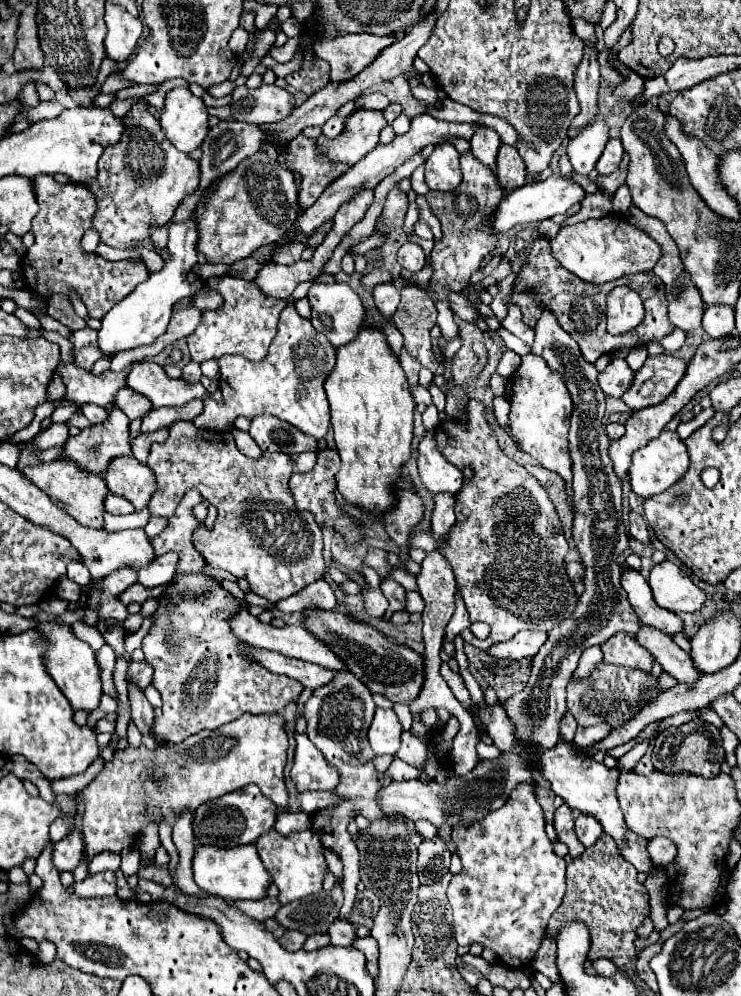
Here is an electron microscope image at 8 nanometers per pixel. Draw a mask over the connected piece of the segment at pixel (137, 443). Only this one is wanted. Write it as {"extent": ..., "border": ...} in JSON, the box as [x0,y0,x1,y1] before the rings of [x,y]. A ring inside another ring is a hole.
{"extent":[131,428,169,460],"border":[[[163,428],[163,430],[157,430],[157,432],[147,432],[147,434],[141,434],[137,436],[133,442],[131,442],[131,448],[133,448],[133,456],[137,460],[147,460],[149,456],[149,448],[153,442],[165,442],[169,436],[169,430]]]}

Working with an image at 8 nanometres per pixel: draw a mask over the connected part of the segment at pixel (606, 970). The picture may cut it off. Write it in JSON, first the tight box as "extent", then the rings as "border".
{"extent":[592,959,617,977],"border":[[[597,959],[592,962],[598,975],[611,977],[617,972],[617,967],[608,959]]]}

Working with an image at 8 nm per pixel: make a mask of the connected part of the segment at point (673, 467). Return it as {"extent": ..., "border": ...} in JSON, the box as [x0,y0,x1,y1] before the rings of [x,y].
{"extent":[629,430,689,498],"border":[[[663,430],[655,440],[649,440],[647,446],[639,448],[633,454],[633,464],[629,468],[629,484],[637,496],[651,498],[673,486],[687,472],[687,468],[689,468],[689,456],[685,444],[679,440],[677,432]]]}

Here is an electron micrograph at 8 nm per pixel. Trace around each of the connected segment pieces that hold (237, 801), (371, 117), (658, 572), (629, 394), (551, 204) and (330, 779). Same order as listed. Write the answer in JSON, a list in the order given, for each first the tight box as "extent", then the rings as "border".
[{"extent":[193,784,277,848],"border":[[[249,784],[247,788],[225,794],[217,800],[201,804],[193,814],[193,832],[195,844],[213,844],[219,848],[233,848],[243,844],[253,844],[261,834],[269,832],[277,818],[277,806],[263,796],[257,784]]]},{"extent":[317,110,387,166],"border":[[[357,110],[347,118],[345,130],[337,138],[317,138],[317,152],[327,156],[327,162],[353,166],[375,148],[383,126],[387,126],[387,122],[379,110]]]},{"extent":[649,562,705,614],"border":[[[661,562],[651,568],[649,586],[655,602],[675,614],[697,612],[705,602],[705,592],[693,584],[693,580],[681,572],[673,562]]]},{"extent":[621,354,689,410],"border":[[[671,354],[649,356],[643,368],[635,372],[631,390],[627,390],[621,396],[621,400],[631,410],[649,408],[663,402],[685,376],[687,364],[689,360],[677,358]]]},{"extent":[491,176,585,234],"border":[[[549,176],[543,182],[533,182],[533,184],[525,184],[509,194],[503,196],[503,200],[499,202],[499,206],[495,208],[495,212],[491,214],[491,228],[495,234],[503,234],[515,226],[521,224],[529,224],[529,222],[541,222],[547,220],[555,214],[565,214],[573,204],[581,202],[585,196],[583,188],[579,184],[575,184],[573,180],[569,180],[567,176]]]},{"extent":[291,734,337,792],"border":[[[295,734],[295,762],[291,780],[299,792],[303,790],[333,790],[337,786],[337,770],[327,764],[321,752],[305,734]]]}]

